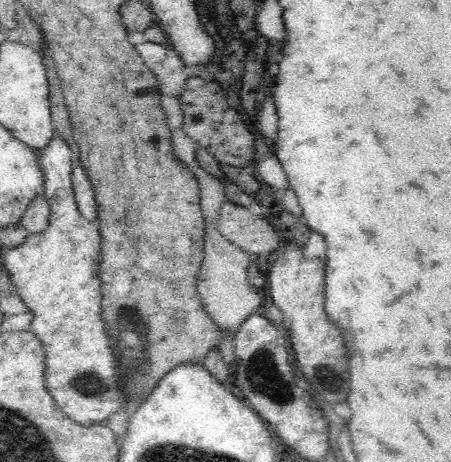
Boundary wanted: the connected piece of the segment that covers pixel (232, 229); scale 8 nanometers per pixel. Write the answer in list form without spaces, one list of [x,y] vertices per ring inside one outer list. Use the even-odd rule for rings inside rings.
[[[224,201],[215,220],[215,227],[224,238],[232,241],[243,251],[251,253],[253,258],[260,254],[268,255],[280,247],[278,234],[272,225],[260,216],[256,209],[242,207],[240,204]]]

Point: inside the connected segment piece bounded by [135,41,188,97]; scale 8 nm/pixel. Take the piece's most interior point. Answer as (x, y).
(167, 65)

